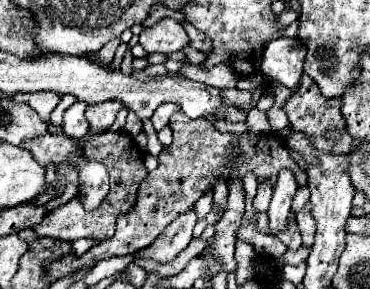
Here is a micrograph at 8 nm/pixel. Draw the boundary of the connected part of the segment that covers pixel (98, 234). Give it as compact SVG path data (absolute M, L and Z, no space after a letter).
M103 132L103 134L97 134L85 144L83 156L87 160L97 160L97 162L107 166L107 170L111 174L111 192L99 204L99 208L95 208L93 212L87 212L79 200L69 200L69 202L57 206L55 210L45 214L43 222L37 224L37 228L33 228L37 236L51 236L51 238L69 240L69 242L73 242L77 238L91 238L91 240L103 242L103 240L113 236L117 216L129 212L129 208L133 206L133 198L137 194L137 186L147 176L147 168L143 164L143 152L135 146L133 138L127 136L125 132Z

